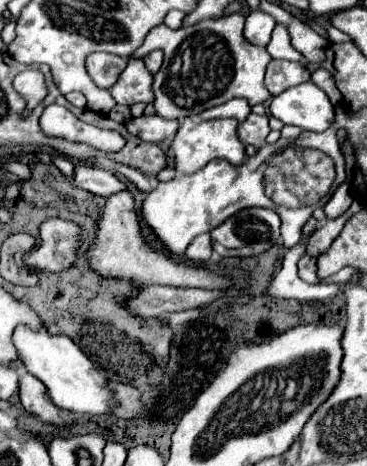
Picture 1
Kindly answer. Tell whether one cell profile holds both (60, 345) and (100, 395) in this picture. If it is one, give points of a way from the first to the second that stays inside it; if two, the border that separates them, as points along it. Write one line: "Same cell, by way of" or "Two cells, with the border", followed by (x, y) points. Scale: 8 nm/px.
Same cell, by way of (70, 376)

